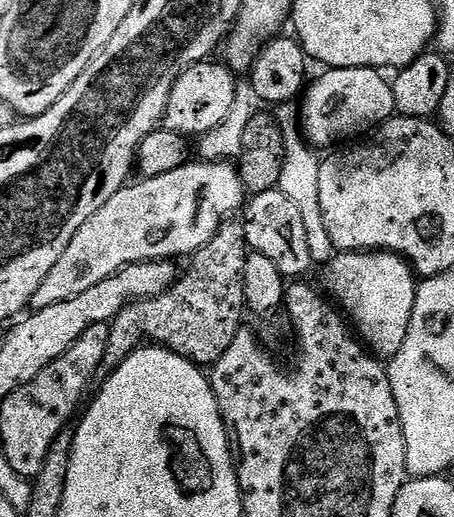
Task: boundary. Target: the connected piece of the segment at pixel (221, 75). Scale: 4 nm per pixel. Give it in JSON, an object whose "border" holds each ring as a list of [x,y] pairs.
{"border":[[[205,60],[194,64],[186,72],[182,72],[182,76],[178,76],[168,96],[162,117],[163,129],[185,136],[209,134],[214,128],[218,128],[218,124],[222,124],[222,120],[226,120],[226,112],[234,108],[237,85],[237,77],[219,61]]]}

